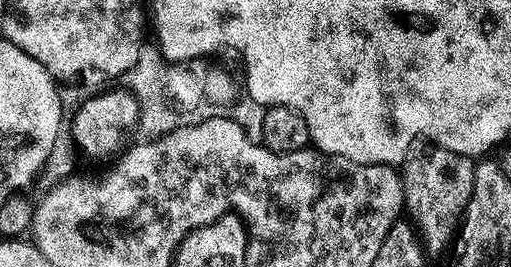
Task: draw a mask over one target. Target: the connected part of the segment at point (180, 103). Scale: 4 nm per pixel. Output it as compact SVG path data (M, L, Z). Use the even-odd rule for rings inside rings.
M151 48L146 51L139 65L127 70L122 77L124 87L140 102L140 115L144 123L151 122L154 133L164 134L179 128L193 127L205 120L211 119L233 119L237 125L249 136L251 142L260 143L261 123L264 119L265 108L254 104L247 106L212 105L205 104L205 92L203 78L191 70L192 67L167 63L160 58L158 49ZM151 103L151 106L147 104Z

